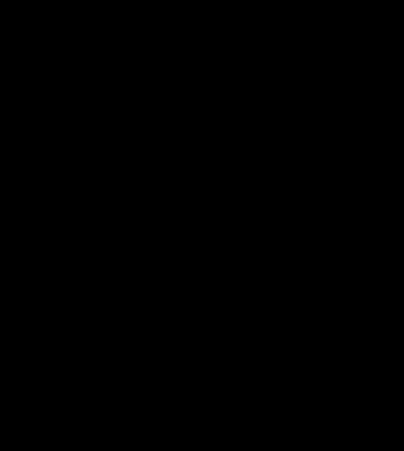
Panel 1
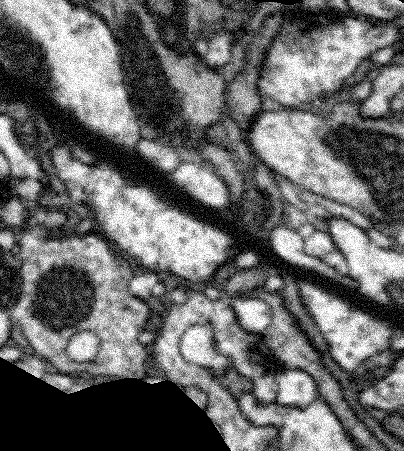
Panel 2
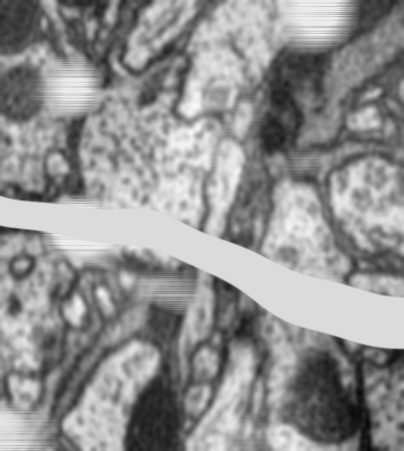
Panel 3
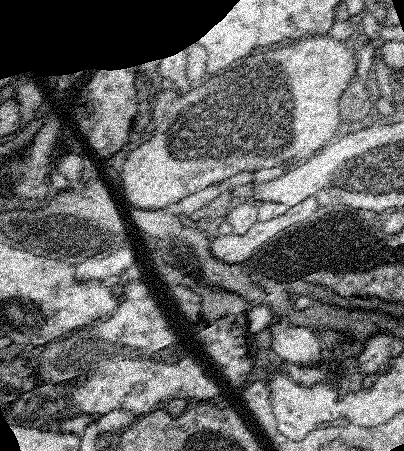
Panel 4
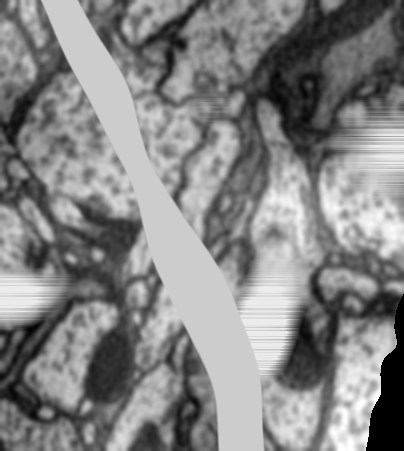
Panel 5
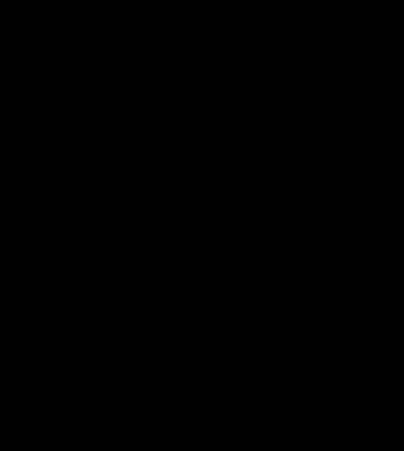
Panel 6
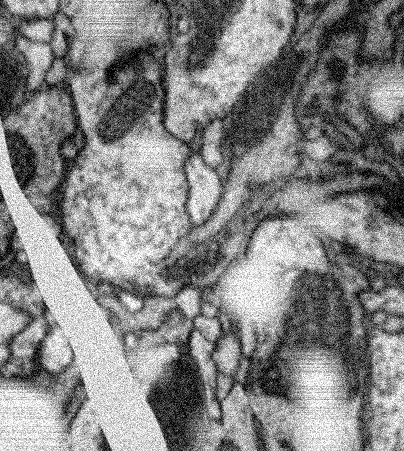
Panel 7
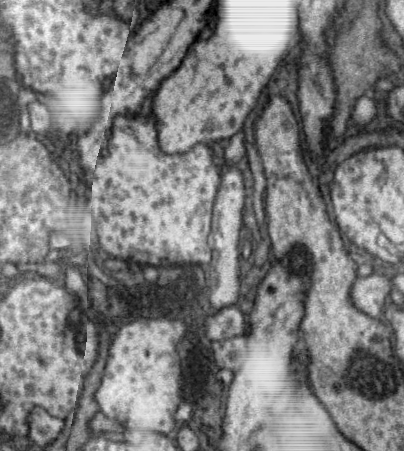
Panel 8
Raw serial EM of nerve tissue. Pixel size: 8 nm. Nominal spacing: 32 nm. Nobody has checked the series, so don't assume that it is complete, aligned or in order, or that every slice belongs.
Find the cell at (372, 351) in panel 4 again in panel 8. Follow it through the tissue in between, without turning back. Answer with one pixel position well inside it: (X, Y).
(44, 429)

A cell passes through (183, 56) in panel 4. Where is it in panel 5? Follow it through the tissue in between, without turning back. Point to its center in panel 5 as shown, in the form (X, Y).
(331, 282)

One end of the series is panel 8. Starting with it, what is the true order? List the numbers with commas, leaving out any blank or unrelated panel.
8, 5, 3, 2, 7, 4

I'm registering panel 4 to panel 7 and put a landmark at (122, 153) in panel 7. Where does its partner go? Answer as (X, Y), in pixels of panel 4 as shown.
(158, 340)

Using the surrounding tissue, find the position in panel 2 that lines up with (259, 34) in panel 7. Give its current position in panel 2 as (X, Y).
(90, 51)

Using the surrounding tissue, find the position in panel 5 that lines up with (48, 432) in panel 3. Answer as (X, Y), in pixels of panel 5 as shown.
(7, 383)

